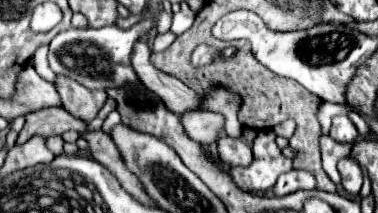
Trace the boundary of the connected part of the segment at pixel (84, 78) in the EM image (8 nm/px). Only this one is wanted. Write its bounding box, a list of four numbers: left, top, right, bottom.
[48,18,154,90]

